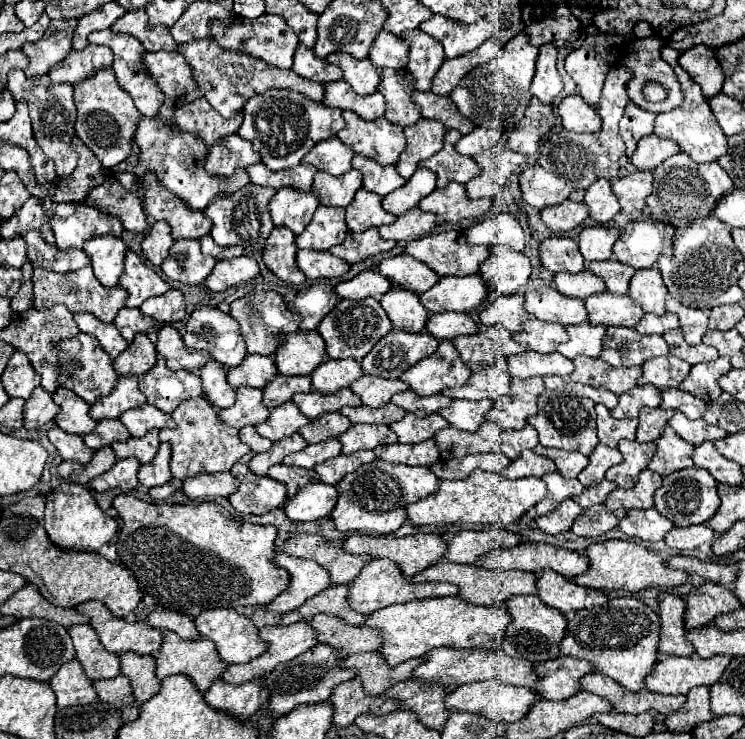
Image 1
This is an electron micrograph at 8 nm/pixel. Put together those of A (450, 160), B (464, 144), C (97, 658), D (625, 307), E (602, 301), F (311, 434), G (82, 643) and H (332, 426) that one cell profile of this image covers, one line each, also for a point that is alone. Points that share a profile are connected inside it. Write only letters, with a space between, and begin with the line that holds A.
A
B
C G
D E
F H

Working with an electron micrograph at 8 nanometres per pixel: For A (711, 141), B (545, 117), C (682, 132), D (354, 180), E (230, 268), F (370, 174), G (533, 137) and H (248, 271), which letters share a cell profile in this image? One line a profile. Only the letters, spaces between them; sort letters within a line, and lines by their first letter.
A C
B G
D
E H
F

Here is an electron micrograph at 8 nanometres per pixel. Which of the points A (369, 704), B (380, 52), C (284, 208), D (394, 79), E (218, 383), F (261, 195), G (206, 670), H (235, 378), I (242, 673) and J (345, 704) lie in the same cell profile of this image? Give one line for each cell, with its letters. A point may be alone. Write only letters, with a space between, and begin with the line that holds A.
A J
B
C
D
E
F
G
H
I

